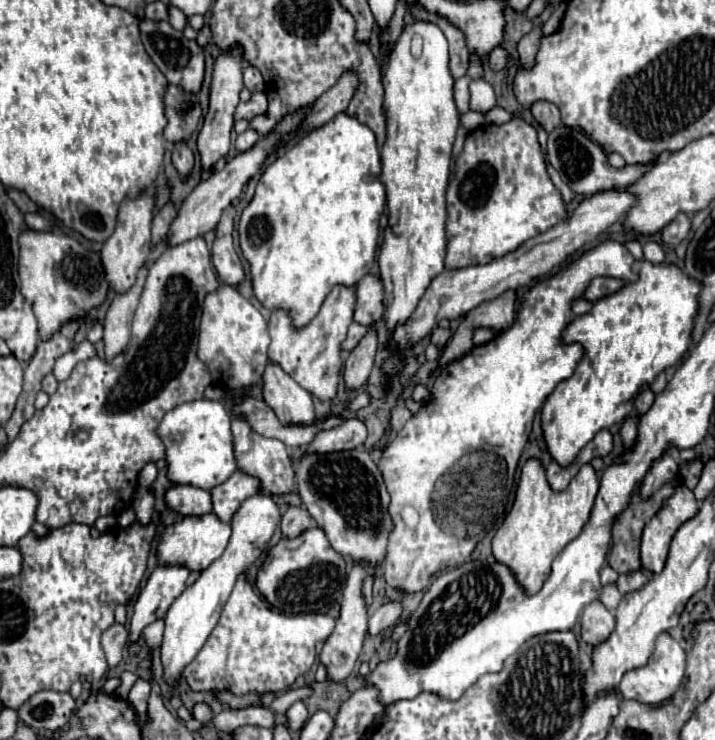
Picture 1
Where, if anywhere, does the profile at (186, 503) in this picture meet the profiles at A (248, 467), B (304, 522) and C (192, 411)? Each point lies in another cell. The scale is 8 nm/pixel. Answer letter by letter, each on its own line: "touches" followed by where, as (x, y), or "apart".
A: apart
B: apart
C: touches (192, 486)

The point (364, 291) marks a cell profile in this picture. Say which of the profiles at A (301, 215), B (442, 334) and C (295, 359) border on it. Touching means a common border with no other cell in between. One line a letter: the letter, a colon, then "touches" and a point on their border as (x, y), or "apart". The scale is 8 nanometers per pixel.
A: touches (361, 278)
B: apart
C: touches (354, 304)

